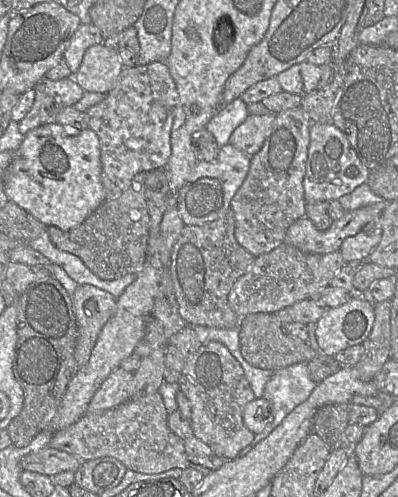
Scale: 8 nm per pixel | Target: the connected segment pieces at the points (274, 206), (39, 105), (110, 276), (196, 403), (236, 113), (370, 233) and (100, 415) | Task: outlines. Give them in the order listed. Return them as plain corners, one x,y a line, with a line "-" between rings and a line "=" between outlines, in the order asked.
301,107
275,114
270,134
261,149
251,157
249,172
231,201
235,238
255,257
283,244
288,228
306,216
303,179
311,124
=
73,76
61,80
41,79
34,87
34,103
27,115
18,123
22,135
51,123
55,123
60,111
73,107
85,91
=
147,172
134,176
129,188
115,200
105,200
88,218
69,231
48,226
52,243
59,249
78,256
83,263
100,279
116,280
126,274
137,274
147,260
150,216
145,200
=
211,341
202,344
185,364
178,385
190,403
190,425
194,436
207,444
215,456
235,459
242,449
252,443
255,434
244,425
243,412
245,406
256,397
240,363
222,343
=
239,97
228,104
221,105
218,111
206,124
219,147
229,143
232,132
245,121
248,116
247,104
=
382,215
367,223
356,235
347,237
340,253
345,263
351,261
367,261
371,252
376,248
382,235
=
159,392
129,400
115,408
85,413
78,421
54,433
49,447
67,452
83,461
114,457
127,469
158,474
172,468
188,468
184,440
168,427
168,415

